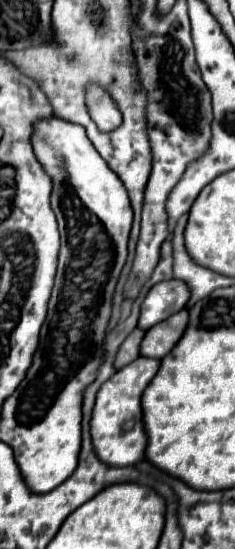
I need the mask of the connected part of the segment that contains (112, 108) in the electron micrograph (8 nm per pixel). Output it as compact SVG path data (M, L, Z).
M90 86L86 102L88 102L88 108L90 108L94 122L98 124L98 128L102 132L110 132L110 130L114 130L116 126L122 124L122 114L104 88Z

